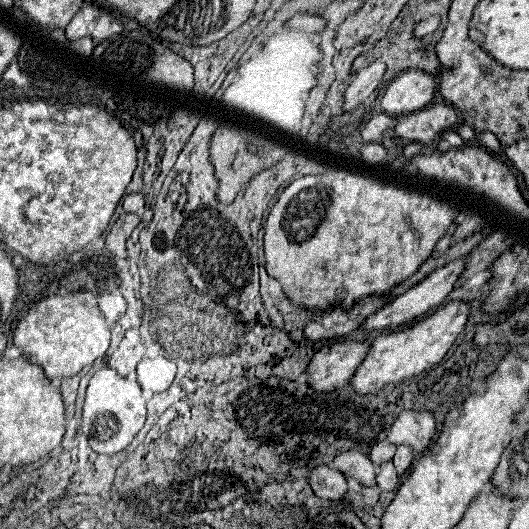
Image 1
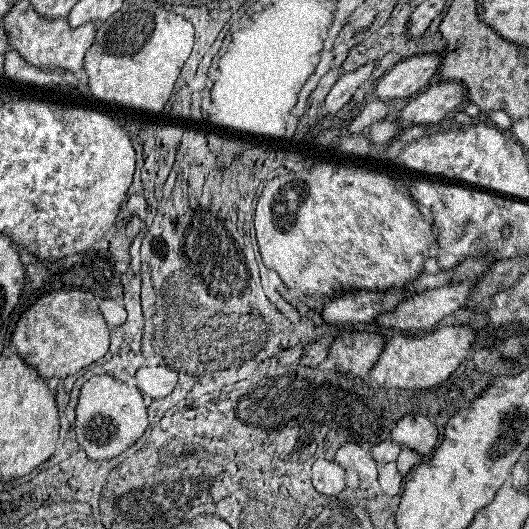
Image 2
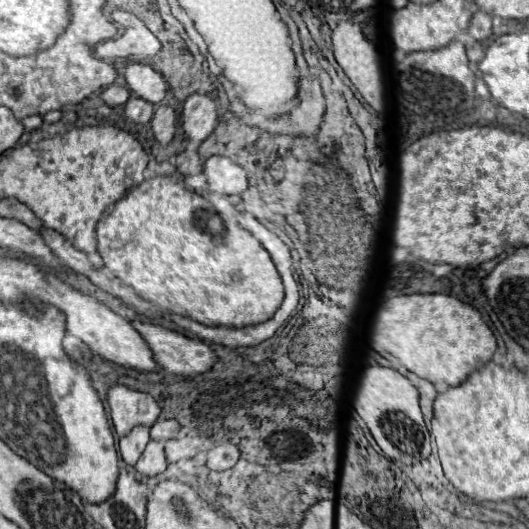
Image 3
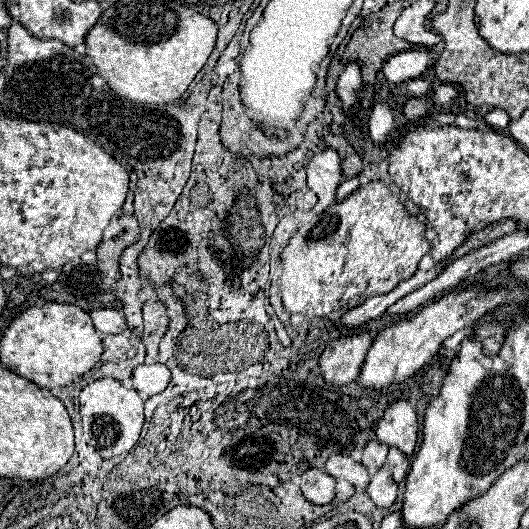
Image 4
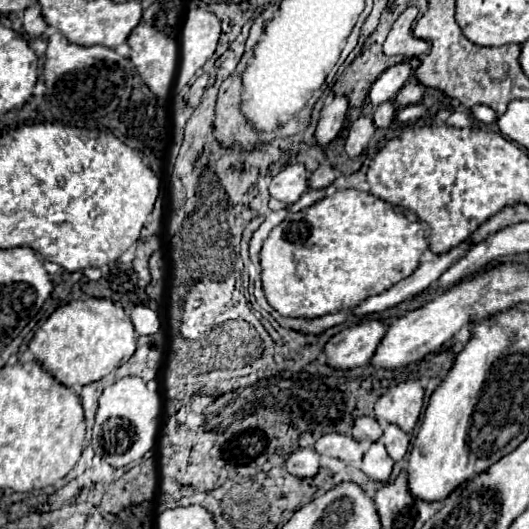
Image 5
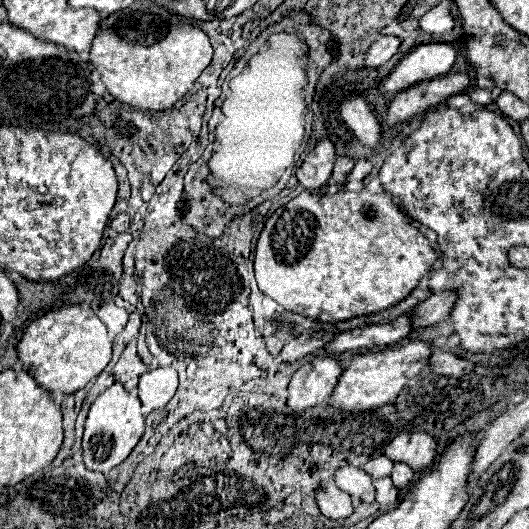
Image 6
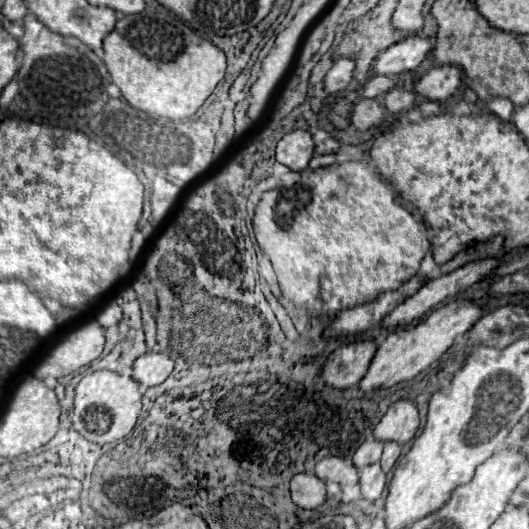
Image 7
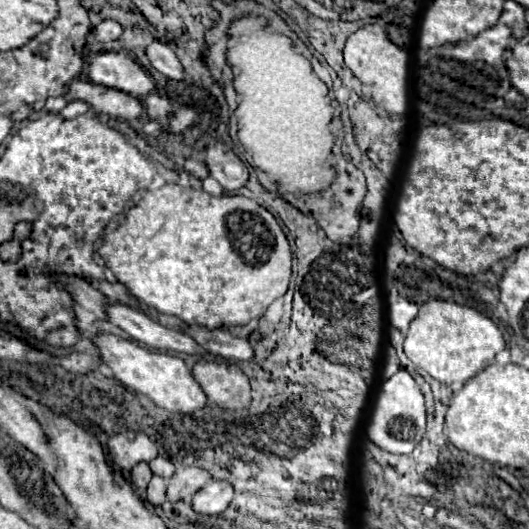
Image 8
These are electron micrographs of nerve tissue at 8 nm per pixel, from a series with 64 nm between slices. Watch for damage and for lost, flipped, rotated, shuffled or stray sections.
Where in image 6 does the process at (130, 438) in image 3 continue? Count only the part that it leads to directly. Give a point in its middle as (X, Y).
(402, 476)

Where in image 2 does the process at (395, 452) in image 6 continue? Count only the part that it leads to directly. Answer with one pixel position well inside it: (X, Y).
(417, 431)

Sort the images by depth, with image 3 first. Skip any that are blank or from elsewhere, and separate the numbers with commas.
3, 5, 4, 7, 2, 1, 8, 6

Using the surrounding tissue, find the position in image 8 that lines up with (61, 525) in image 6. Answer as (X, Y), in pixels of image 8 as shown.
(444, 502)

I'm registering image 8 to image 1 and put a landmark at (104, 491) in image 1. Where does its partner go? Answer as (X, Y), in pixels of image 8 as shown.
(397, 491)

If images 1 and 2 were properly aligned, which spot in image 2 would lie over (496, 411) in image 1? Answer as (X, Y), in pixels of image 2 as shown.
(497, 431)

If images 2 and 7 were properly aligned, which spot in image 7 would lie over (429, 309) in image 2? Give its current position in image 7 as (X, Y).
(421, 303)

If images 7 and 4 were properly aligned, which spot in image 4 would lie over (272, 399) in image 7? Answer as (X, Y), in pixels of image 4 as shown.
(269, 402)

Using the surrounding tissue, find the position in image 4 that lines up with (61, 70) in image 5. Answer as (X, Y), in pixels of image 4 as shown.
(25, 63)

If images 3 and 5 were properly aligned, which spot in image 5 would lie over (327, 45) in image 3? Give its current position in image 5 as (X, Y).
(228, 36)

